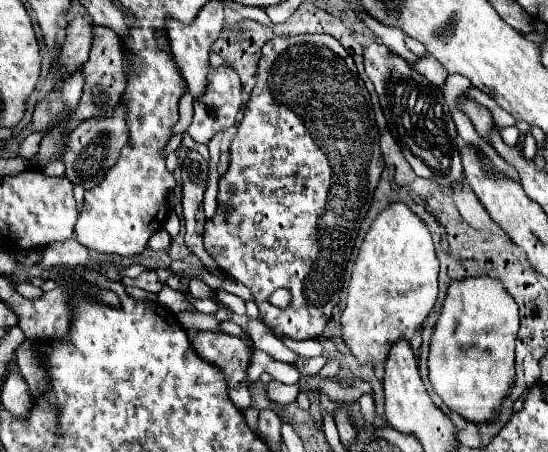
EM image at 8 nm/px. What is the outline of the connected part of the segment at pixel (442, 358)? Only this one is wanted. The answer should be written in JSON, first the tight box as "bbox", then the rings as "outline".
{"bbox":[428,276,518,424],"outline":[[[480,276],[450,284],[442,306],[442,314],[432,334],[428,370],[436,394],[450,410],[458,412],[464,420],[474,424],[490,424],[498,418],[502,400],[508,396],[514,384],[514,344],[518,336],[518,326],[518,306],[506,292],[506,288],[502,288],[500,280]]]}

